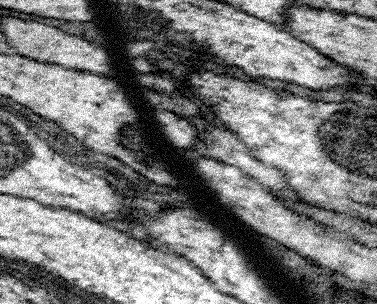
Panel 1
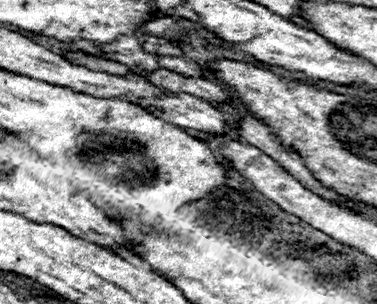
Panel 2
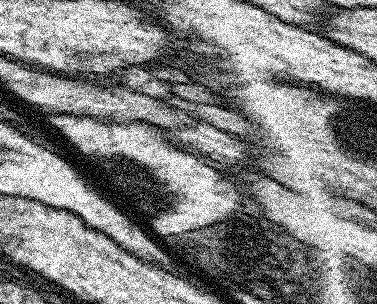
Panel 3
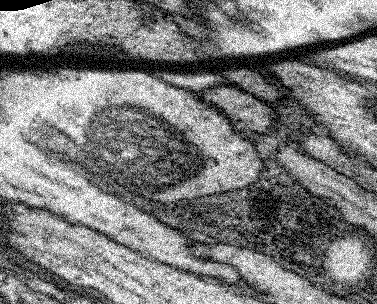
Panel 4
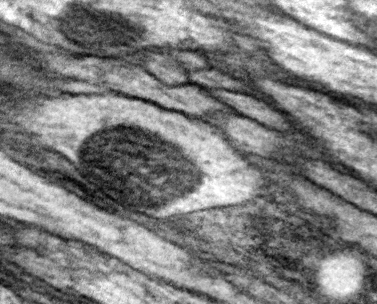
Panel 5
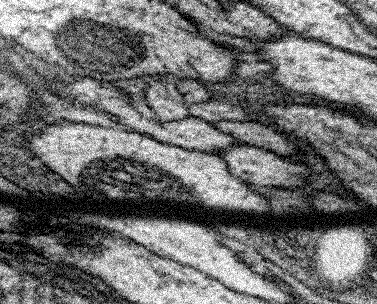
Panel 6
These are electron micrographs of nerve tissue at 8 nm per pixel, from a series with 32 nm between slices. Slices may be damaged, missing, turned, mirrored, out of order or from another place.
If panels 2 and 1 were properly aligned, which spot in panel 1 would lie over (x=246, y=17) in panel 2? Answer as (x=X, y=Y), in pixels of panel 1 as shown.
(x=239, y=28)

